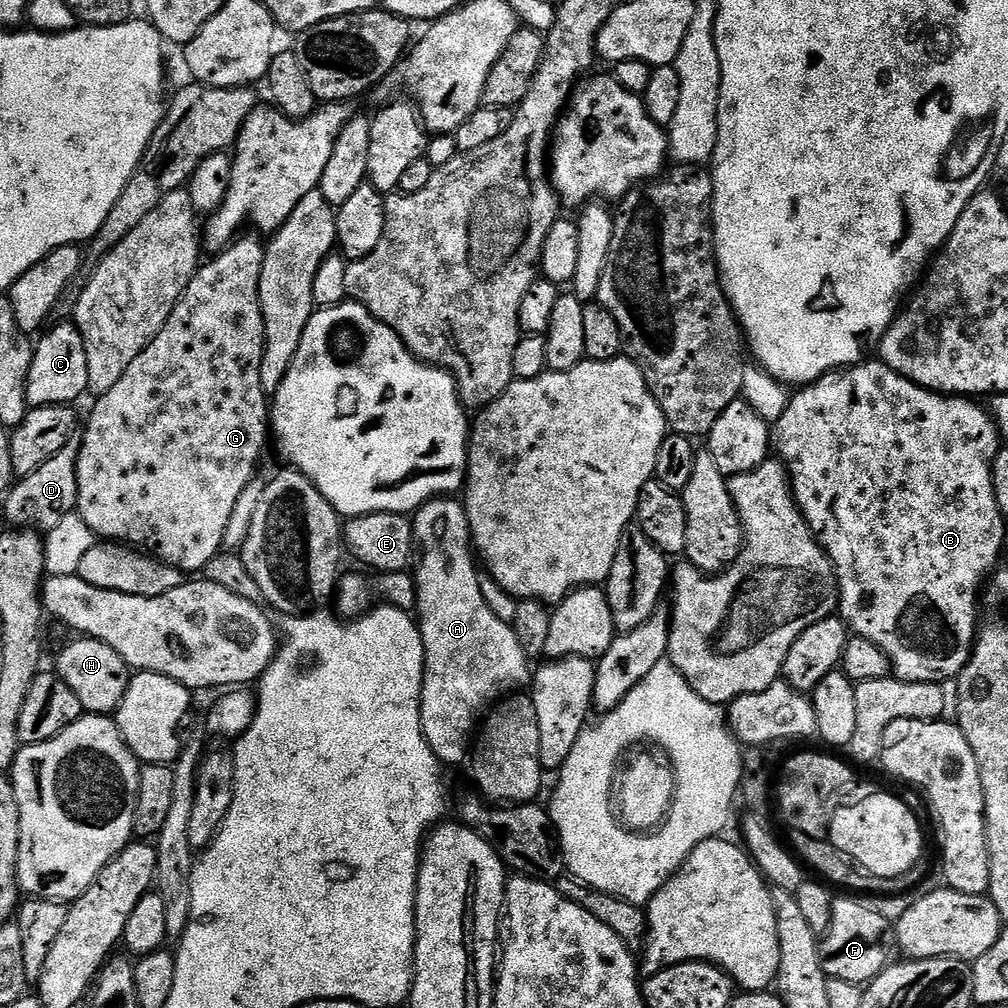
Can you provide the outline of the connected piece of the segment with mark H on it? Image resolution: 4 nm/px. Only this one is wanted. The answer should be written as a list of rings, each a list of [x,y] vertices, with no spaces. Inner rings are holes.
[[[72,638],[60,652],[54,671],[66,682],[78,696],[78,702],[85,713],[93,716],[108,716],[115,713],[117,706],[128,689],[130,669],[128,663],[118,654],[118,650],[110,650],[106,642],[98,642],[91,638]]]

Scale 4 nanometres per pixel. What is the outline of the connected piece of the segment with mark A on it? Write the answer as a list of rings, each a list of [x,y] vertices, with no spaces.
[[[456,498],[428,500],[421,508],[416,509],[411,521],[416,584],[414,612],[418,617],[424,643],[424,685],[420,695],[420,721],[424,741],[440,759],[441,765],[460,764],[463,760],[465,763],[469,759],[474,733],[481,717],[501,698],[519,693],[523,689],[520,687],[529,683],[530,658],[522,650],[511,624],[496,617],[490,610],[488,601],[482,596],[482,590],[479,589],[481,573],[474,559],[474,545],[468,531],[463,503]]]

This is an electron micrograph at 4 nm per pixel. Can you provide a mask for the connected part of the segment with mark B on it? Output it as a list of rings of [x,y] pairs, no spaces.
[[[868,358],[847,370],[828,372],[812,384],[793,391],[789,395],[786,410],[782,410],[782,418],[771,425],[772,448],[788,470],[792,496],[800,507],[800,513],[806,518],[812,535],[816,537],[816,543],[828,556],[836,572],[836,583],[840,586],[839,615],[855,635],[874,642],[878,650],[886,653],[891,671],[898,680],[940,684],[955,681],[959,677],[972,656],[972,646],[976,642],[978,593],[993,569],[1001,563],[1006,518],[998,510],[998,498],[994,498],[992,463],[1000,453],[1002,441],[991,415],[976,404],[979,403],[972,398],[923,388],[898,374],[883,360]]]

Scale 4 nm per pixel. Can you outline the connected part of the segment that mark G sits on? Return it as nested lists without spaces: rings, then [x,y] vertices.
[[[241,235],[232,241],[230,247],[217,252],[212,261],[201,263],[192,281],[180,295],[170,318],[166,318],[166,326],[158,330],[154,342],[126,366],[126,374],[110,386],[105,396],[95,401],[92,413],[88,416],[88,425],[80,436],[80,453],[76,463],[78,498],[76,511],[80,513],[82,522],[90,526],[90,530],[104,542],[119,542],[131,546],[151,557],[155,557],[168,567],[176,567],[185,574],[200,574],[208,567],[215,556],[221,555],[224,548],[224,531],[230,523],[230,514],[234,514],[234,506],[238,498],[242,498],[242,490],[257,475],[256,463],[264,452],[264,443],[270,440],[270,400],[262,386],[262,354],[264,353],[264,315],[260,305],[260,279],[264,265],[265,241],[259,235]]]

